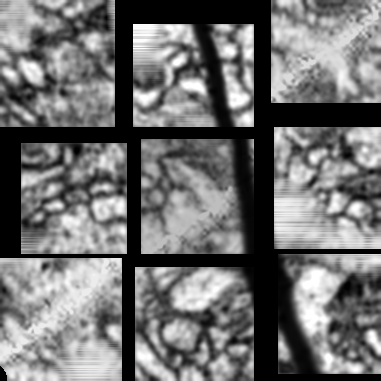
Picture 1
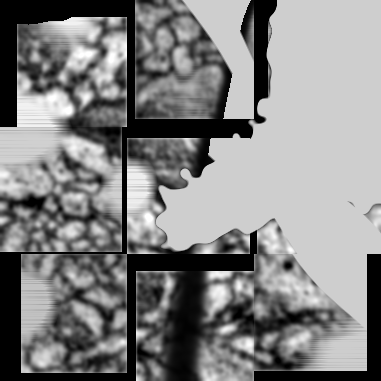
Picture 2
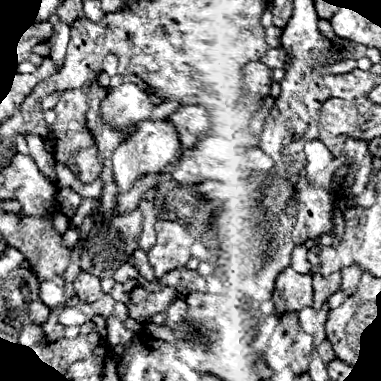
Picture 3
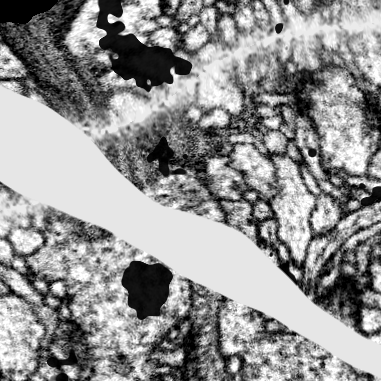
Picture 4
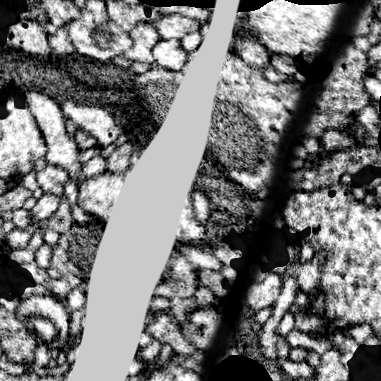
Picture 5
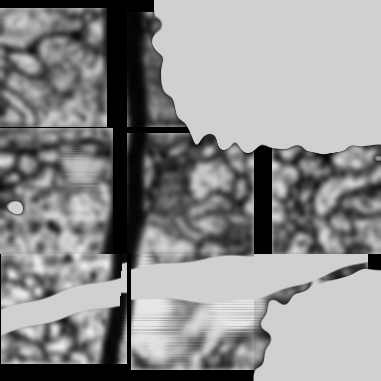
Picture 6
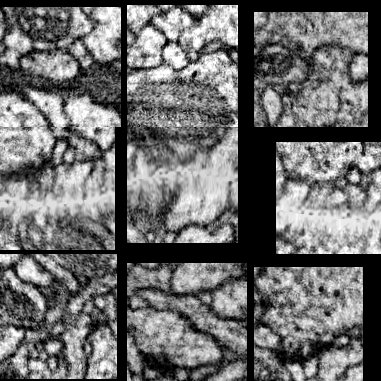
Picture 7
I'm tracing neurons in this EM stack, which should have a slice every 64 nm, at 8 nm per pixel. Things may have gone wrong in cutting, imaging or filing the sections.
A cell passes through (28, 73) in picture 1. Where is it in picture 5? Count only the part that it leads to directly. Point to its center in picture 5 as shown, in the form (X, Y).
(365, 43)

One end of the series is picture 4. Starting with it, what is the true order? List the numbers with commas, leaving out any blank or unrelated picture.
4, 5, 2, 7, 3, 6, 1

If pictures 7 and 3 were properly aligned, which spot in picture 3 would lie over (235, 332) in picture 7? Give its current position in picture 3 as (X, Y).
(96, 88)

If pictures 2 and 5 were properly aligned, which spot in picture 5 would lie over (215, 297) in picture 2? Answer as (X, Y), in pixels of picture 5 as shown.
(266, 285)

